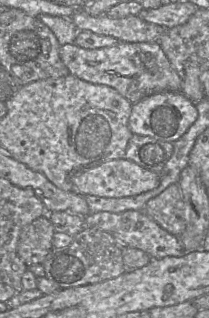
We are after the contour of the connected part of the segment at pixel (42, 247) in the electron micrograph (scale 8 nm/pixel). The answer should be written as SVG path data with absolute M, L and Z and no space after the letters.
M48 213L22 228L17 254L27 267L45 262L53 249L54 233L54 226Z

